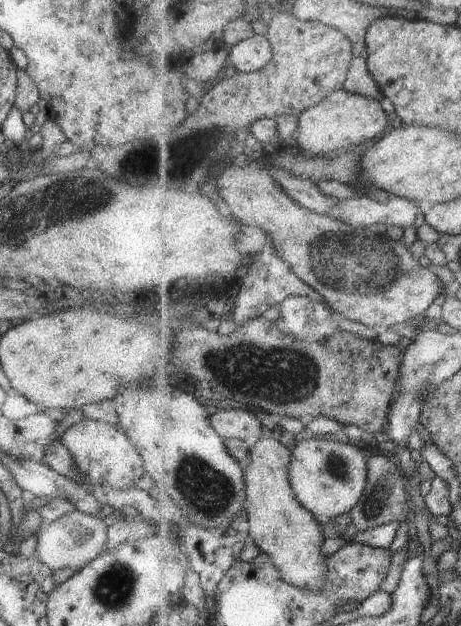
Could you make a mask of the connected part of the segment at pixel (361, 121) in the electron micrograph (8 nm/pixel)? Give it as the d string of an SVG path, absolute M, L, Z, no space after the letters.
M345 89L332 92L320 105L311 107L299 115L299 137L296 144L316 156L350 149L354 145L372 143L384 137L388 127L388 115L374 98L367 98Z

